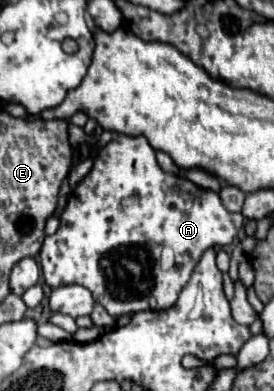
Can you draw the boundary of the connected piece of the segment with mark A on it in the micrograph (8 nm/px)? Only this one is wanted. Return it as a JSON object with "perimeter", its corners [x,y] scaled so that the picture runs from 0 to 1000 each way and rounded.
{"perimeter":[[[427,348],[405,358],[339,414],[332,440],[266,481],[223,573],[193,604],[172,604],[142,645],[164,726],[215,737],[223,726],[296,726],[325,737],[347,767],[412,808],[500,803],[522,793],[624,788],[668,731],[690,721],[726,660],[777,629],[828,629],[887,583],[880,547],[828,542],[777,486],[726,481],[682,455],[609,445],[566,409],[566,384],[522,348]]]}

